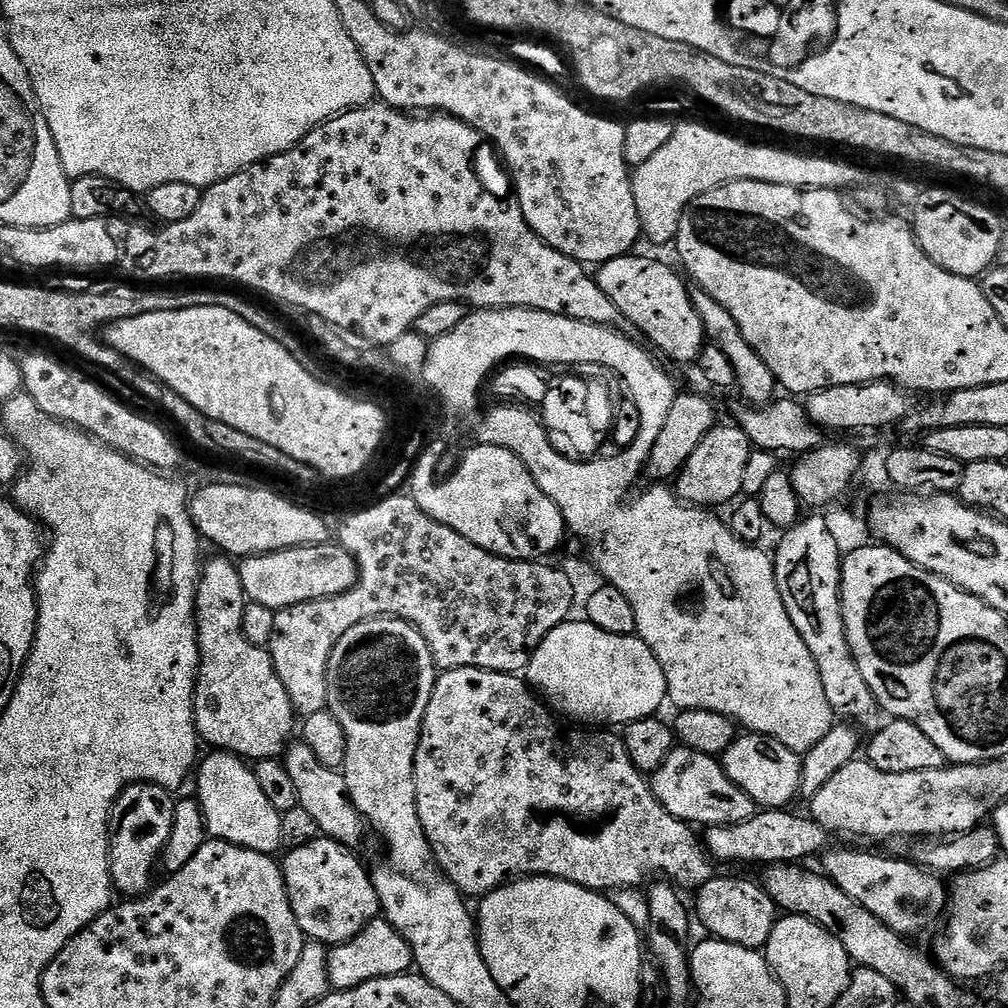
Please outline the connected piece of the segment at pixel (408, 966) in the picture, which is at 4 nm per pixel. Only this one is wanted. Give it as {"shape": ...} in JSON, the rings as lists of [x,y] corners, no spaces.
{"shape":[[[383,918],[371,920],[360,933],[346,942],[335,945],[328,954],[328,982],[337,992],[362,986],[378,978],[403,976],[414,968],[410,942]]]}

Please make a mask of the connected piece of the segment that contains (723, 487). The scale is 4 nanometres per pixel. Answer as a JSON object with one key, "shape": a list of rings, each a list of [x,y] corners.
{"shape":[[[717,423],[702,438],[702,442],[698,442],[698,448],[694,450],[694,454],[690,454],[679,476],[675,477],[674,491],[677,497],[697,508],[709,510],[719,509],[719,504],[731,505],[742,493],[746,462],[750,462],[753,450],[750,438],[746,438],[744,431],[735,423]]]}

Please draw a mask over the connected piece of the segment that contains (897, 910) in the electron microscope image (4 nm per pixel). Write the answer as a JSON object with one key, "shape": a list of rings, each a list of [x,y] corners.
{"shape":[[[832,846],[819,857],[818,863],[821,864],[819,867],[823,875],[846,890],[854,902],[866,906],[874,918],[882,918],[890,930],[905,938],[913,938],[919,932],[934,927],[939,920],[941,923],[950,904],[950,892],[945,881],[943,884],[939,875],[921,868],[919,864],[913,864],[908,858],[895,860],[892,856],[875,856],[860,848]]]}

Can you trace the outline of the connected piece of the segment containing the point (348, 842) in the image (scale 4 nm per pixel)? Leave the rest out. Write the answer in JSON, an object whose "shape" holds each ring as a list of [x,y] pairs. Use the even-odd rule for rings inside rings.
{"shape":[[[303,742],[289,743],[282,753],[282,762],[286,766],[286,774],[290,774],[294,781],[299,808],[314,817],[320,836],[342,842],[347,848],[359,849],[359,844],[364,840],[364,828],[366,832],[366,821],[350,798],[343,771],[322,766],[322,762],[318,762],[314,755],[314,750],[310,750],[310,746]]]}

